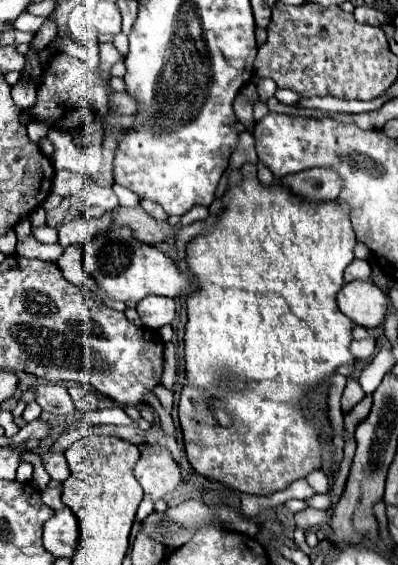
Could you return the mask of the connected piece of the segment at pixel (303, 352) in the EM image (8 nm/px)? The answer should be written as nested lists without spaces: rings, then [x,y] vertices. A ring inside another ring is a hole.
[[[246,163],[242,167],[242,173],[244,173],[244,181],[236,189],[230,189],[226,193],[226,207],[224,207],[222,215],[218,217],[218,223],[216,223],[214,231],[194,237],[186,247],[186,255],[188,255],[186,261],[188,261],[190,271],[198,279],[198,291],[194,291],[188,297],[188,323],[186,323],[186,335],[184,335],[184,345],[186,345],[186,387],[182,389],[178,409],[180,409],[180,427],[182,427],[182,433],[184,433],[184,445],[186,445],[188,463],[192,465],[192,469],[198,475],[202,475],[202,477],[206,477],[210,481],[222,483],[224,487],[240,491],[240,493],[272,495],[276,491],[286,489],[292,481],[308,477],[312,471],[322,467],[322,453],[320,453],[320,441],[318,441],[318,423],[304,415],[302,399],[306,399],[308,391],[316,389],[326,377],[332,377],[338,367],[350,365],[350,363],[356,361],[356,357],[350,353],[354,323],[336,305],[336,293],[344,285],[344,269],[354,259],[352,249],[356,245],[356,239],[354,239],[352,225],[348,221],[348,209],[344,209],[344,205],[340,207],[338,203],[324,203],[324,205],[306,203],[306,201],[298,199],[296,195],[292,195],[290,191],[282,189],[280,183],[264,189],[256,179],[256,165],[252,165],[252,163]],[[210,401],[214,401],[216,407],[224,409],[232,417],[230,427],[224,429],[216,421],[214,413],[208,407]],[[246,431],[252,431],[260,439],[262,447],[260,447],[260,443],[250,445],[248,439],[246,439]]]

